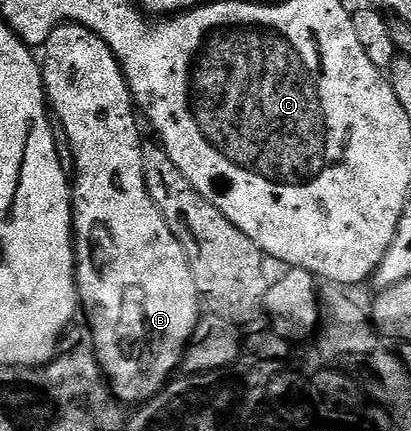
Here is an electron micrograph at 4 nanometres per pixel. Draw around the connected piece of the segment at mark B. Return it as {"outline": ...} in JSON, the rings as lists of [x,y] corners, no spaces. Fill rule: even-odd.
{"outline":[[[67,21],[47,32],[42,54],[44,54],[44,59],[42,55],[42,74],[46,99],[54,115],[60,118],[62,125],[66,127],[66,134],[70,139],[70,149],[73,150],[74,178],[71,180],[70,186],[72,189],[72,233],[76,249],[76,294],[78,303],[82,308],[82,315],[84,313],[85,317],[88,318],[88,327],[92,330],[93,345],[91,344],[91,346],[94,348],[96,360],[100,363],[100,369],[104,372],[105,380],[110,384],[111,394],[115,398],[117,395],[120,399],[138,399],[137,401],[140,401],[153,390],[152,370],[159,365],[160,358],[163,355],[170,354],[171,351],[178,350],[191,337],[192,330],[196,327],[196,318],[200,315],[202,299],[197,292],[196,282],[192,280],[188,258],[178,241],[178,237],[174,237],[170,225],[166,225],[162,213],[154,205],[154,201],[146,189],[146,177],[142,169],[142,153],[144,152],[145,140],[140,139],[140,127],[136,124],[138,111],[134,106],[132,90],[128,88],[128,82],[124,80],[124,73],[120,69],[120,63],[116,60],[115,53],[108,48],[106,41],[89,27]]]}

